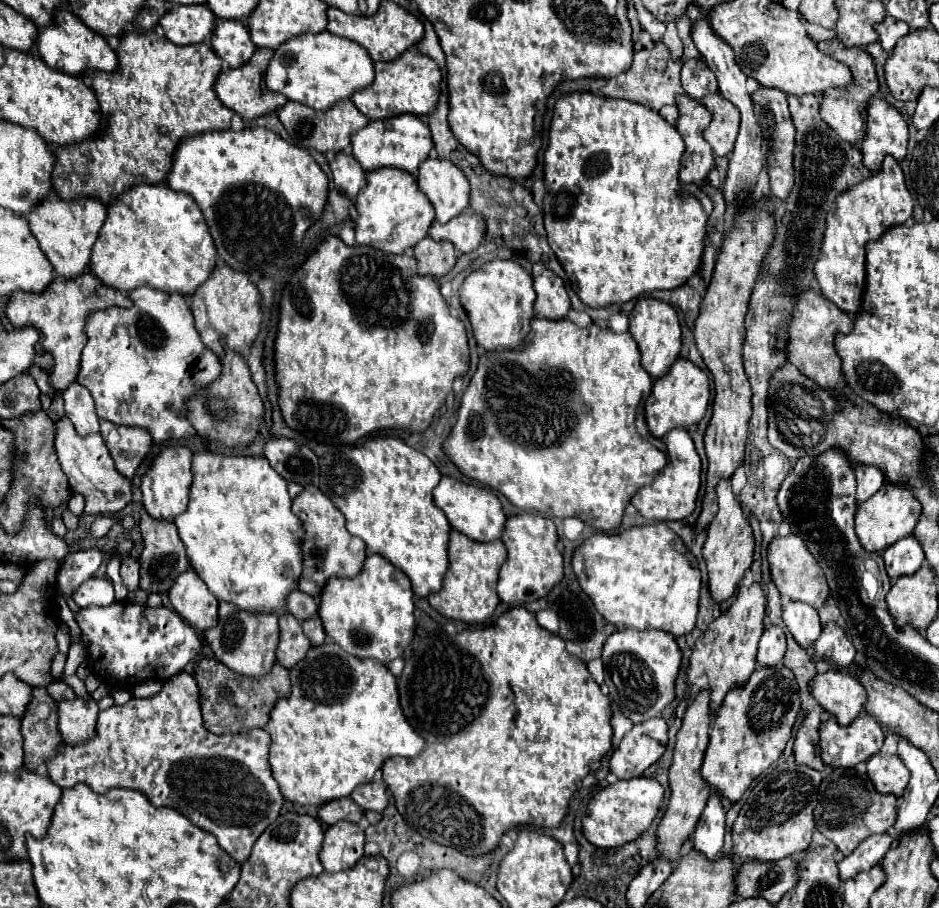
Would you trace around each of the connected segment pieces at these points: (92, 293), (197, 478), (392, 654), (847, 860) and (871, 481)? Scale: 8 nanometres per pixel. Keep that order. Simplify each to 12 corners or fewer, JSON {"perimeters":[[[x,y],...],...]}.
{"perimeters":[[[90,271],[40,295],[16,291],[6,317],[40,331],[50,387],[76,381],[92,311],[130,307]],[[194,453],[174,517],[220,601],[284,615],[302,525],[266,457]],[[380,555],[330,577],[318,617],[346,653],[388,663],[414,637],[410,579]],[[888,833],[870,835],[838,863],[840,879],[878,865],[892,845]],[[854,463],[856,501],[870,499],[882,485],[878,467]]]}

